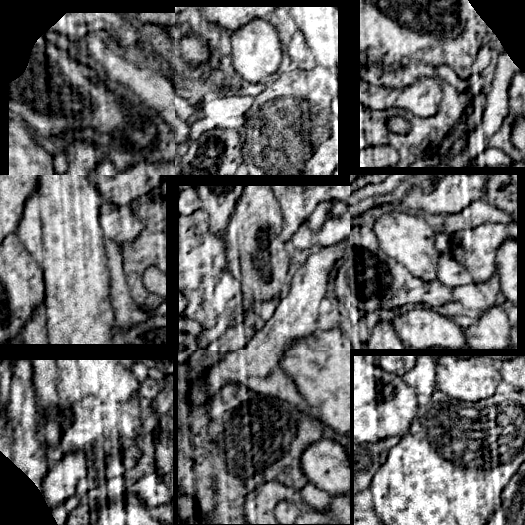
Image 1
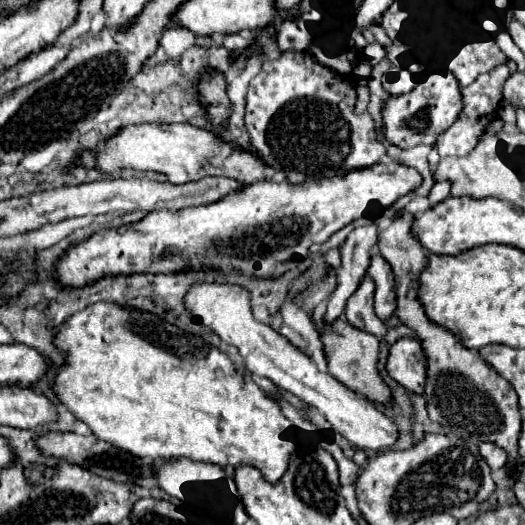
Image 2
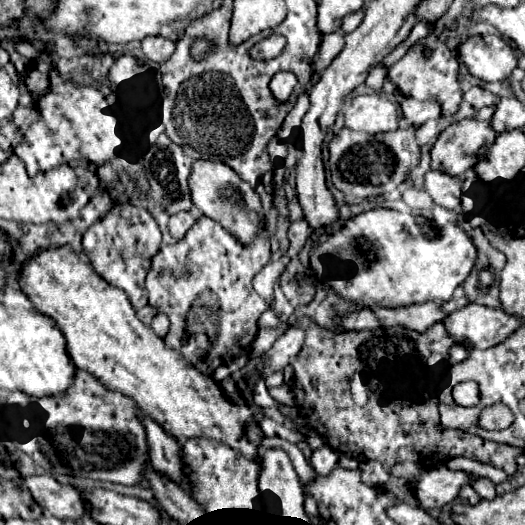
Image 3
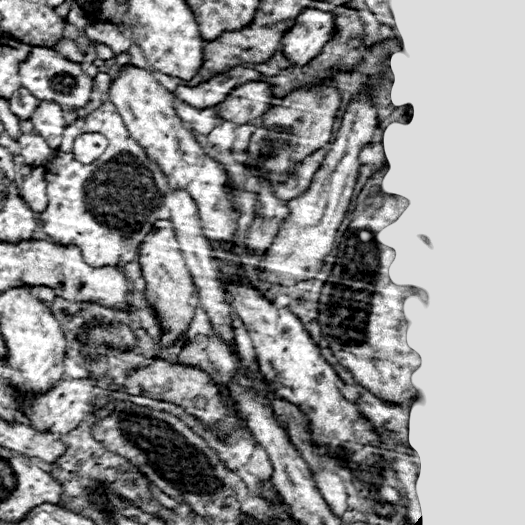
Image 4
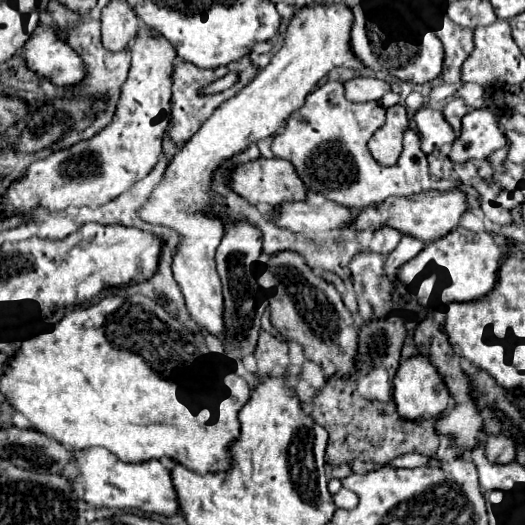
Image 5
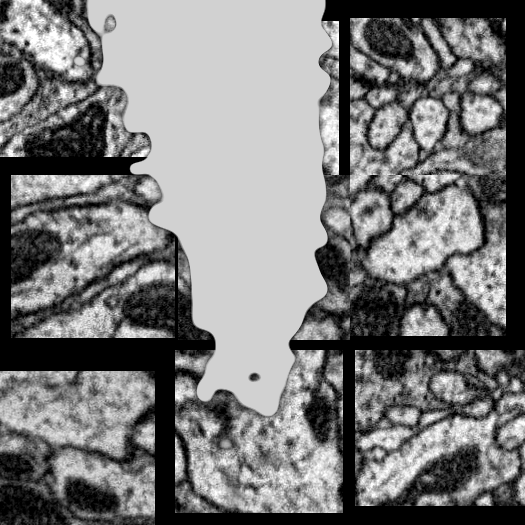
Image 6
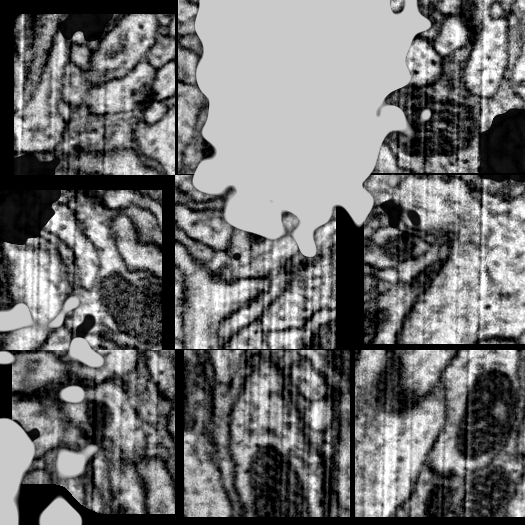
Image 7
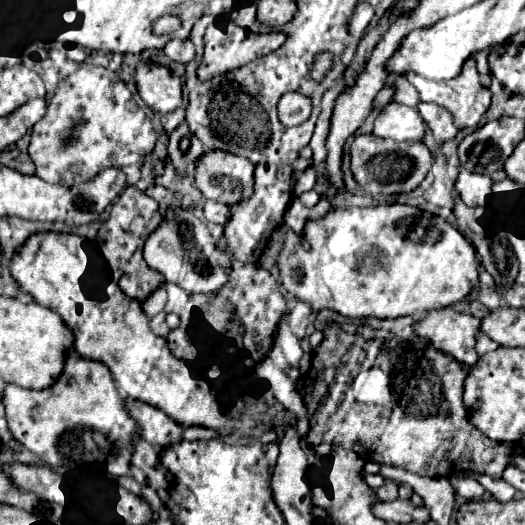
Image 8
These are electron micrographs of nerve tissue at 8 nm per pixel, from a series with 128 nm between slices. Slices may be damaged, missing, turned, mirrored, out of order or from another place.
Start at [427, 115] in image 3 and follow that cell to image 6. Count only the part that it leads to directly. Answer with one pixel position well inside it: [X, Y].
[379, 96]

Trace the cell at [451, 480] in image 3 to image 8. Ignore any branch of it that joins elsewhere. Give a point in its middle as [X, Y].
[439, 496]

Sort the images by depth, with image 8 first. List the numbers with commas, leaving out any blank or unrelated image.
8, 3, 1, 7, 6, 5, 4, 2

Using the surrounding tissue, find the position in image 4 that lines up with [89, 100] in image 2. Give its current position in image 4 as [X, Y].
[148, 416]

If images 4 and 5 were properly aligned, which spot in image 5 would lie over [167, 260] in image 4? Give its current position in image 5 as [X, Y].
[251, 184]

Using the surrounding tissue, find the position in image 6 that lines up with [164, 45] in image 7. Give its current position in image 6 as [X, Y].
[418, 98]

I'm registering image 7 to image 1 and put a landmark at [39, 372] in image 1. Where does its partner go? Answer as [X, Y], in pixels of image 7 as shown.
[508, 336]

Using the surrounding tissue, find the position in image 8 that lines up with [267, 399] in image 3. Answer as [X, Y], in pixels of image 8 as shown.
[282, 400]

